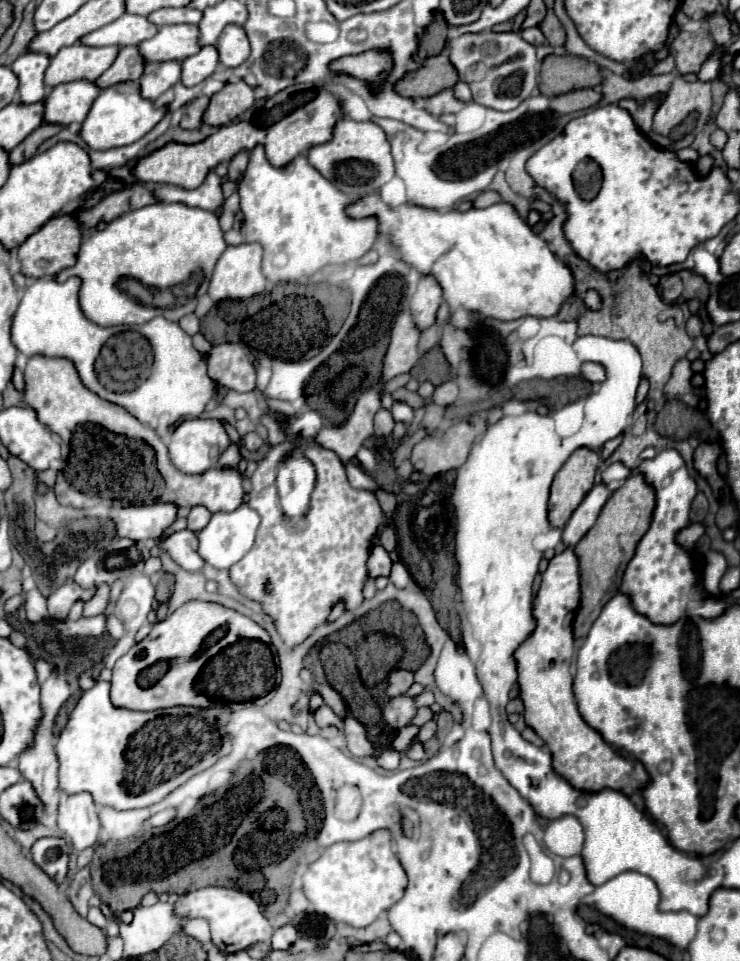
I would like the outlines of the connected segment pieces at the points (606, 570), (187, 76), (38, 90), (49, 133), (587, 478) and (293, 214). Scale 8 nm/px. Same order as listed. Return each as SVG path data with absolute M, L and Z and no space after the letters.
M632 474L626 478L624 486L620 486L604 504L596 524L586 532L580 544L574 546L574 554L580 562L580 608L574 620L574 638L582 640L588 634L588 628L594 624L600 608L618 592L622 574L626 570L628 560L634 554L638 540L650 526L654 510L654 490L644 482L642 474Z
M202 46L198 54L186 58L182 62L182 78L184 86L196 86L206 80L218 66L218 52L214 46Z
M24 52L16 58L12 64L12 70L16 72L20 86L18 86L18 102L20 104L34 104L40 102L48 88L44 86L44 70L48 68L50 58L46 54L34 54L34 52Z
M42 124L40 128L36 128L28 138L24 138L24 140L10 152L10 166L16 166L16 164L22 164L24 160L30 160L30 158L36 154L38 146L40 146L44 140L52 138L54 134L58 134L60 130L62 130L62 126L56 126L56 124Z
M578 448L554 476L548 504L548 520L554 528L564 528L582 498L594 486L600 456L590 448Z
M256 146L252 152L250 152L250 162L248 162L248 168L244 172L244 176L240 178L238 182L238 194L240 194L240 210L244 214L244 224L242 224L242 236L244 236L244 242L258 242L262 244L264 248L264 274L268 280L272 280L274 284L276 282L296 282L300 278L310 278L312 274L316 274L320 268L324 266L330 266L330 264L346 264L350 260L358 260L362 258L378 240L378 232L376 232L376 220L372 220L372 216L368 216L368 220L352 220L352 216L348 216L348 212L344 212L344 208L348 208L348 204L352 204L352 200L358 200L358 198L352 198L352 196L344 196L344 192L340 192L330 180L324 180L324 176L320 176L320 172L316 172L316 168L312 168L306 160L304 154L296 156L288 166L284 168L274 168L268 164L266 156L264 156L264 148L262 146Z

